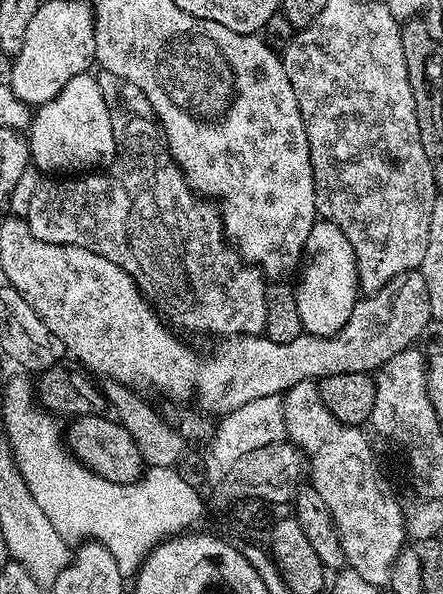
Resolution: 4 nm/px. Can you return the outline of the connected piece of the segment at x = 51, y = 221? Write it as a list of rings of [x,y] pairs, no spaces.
[[[98,70],[96,76],[99,89],[103,89],[103,101],[107,101],[107,113],[111,113],[117,155],[104,173],[49,177],[41,181],[23,216],[31,233],[44,243],[74,243],[76,247],[99,253],[99,257],[107,257],[107,261],[122,267],[137,282],[150,303],[162,312],[174,311],[174,321],[189,331],[221,335],[217,337],[262,334],[267,321],[265,276],[258,267],[245,262],[237,248],[225,238],[218,204],[198,197],[190,187],[171,157],[165,131],[143,89],[123,77],[115,77],[115,73]]]

